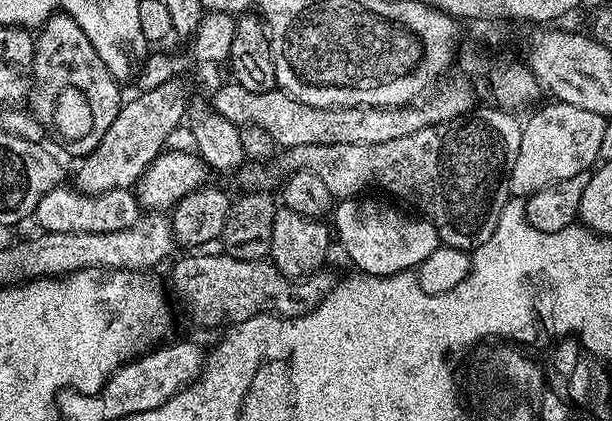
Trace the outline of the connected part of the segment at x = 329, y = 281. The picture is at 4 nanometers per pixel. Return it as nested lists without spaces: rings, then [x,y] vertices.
[[[188,253],[172,267],[172,287],[188,298],[188,311],[200,327],[216,327],[224,315],[229,324],[241,323],[255,315],[283,315],[293,319],[305,315],[320,304],[321,299],[336,286],[337,276],[321,269],[302,279],[290,280],[271,261],[242,261],[229,255]]]

